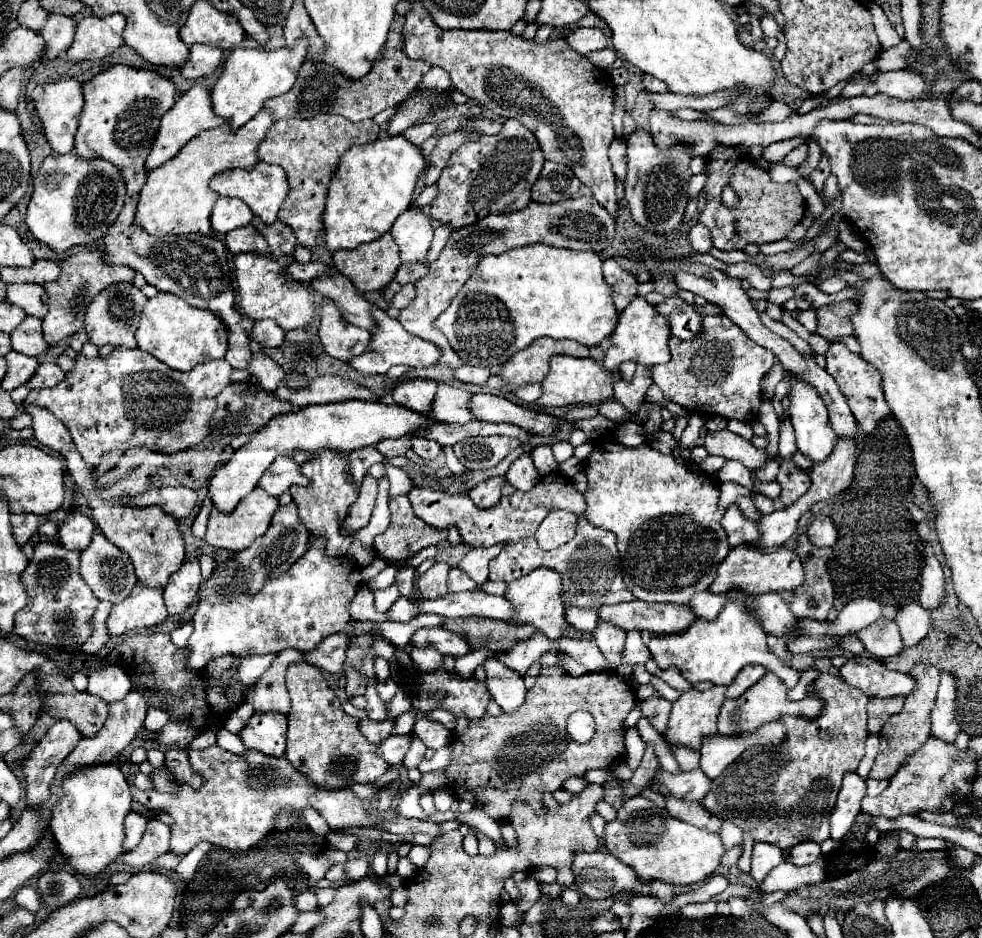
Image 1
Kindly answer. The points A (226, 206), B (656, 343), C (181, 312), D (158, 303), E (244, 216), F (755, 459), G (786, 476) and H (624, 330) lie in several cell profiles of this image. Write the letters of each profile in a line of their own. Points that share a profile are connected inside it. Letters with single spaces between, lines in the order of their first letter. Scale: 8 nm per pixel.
A E
B H
C D
F
G

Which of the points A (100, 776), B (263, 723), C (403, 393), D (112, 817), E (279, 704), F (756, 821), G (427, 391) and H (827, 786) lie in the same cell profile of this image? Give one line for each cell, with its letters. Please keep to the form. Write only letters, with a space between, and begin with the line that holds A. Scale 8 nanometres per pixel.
A D
B
C G
E
F H

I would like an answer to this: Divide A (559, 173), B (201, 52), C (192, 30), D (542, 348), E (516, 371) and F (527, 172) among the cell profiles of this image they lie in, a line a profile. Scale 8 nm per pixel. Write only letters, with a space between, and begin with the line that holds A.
A
B
C
D E
F

